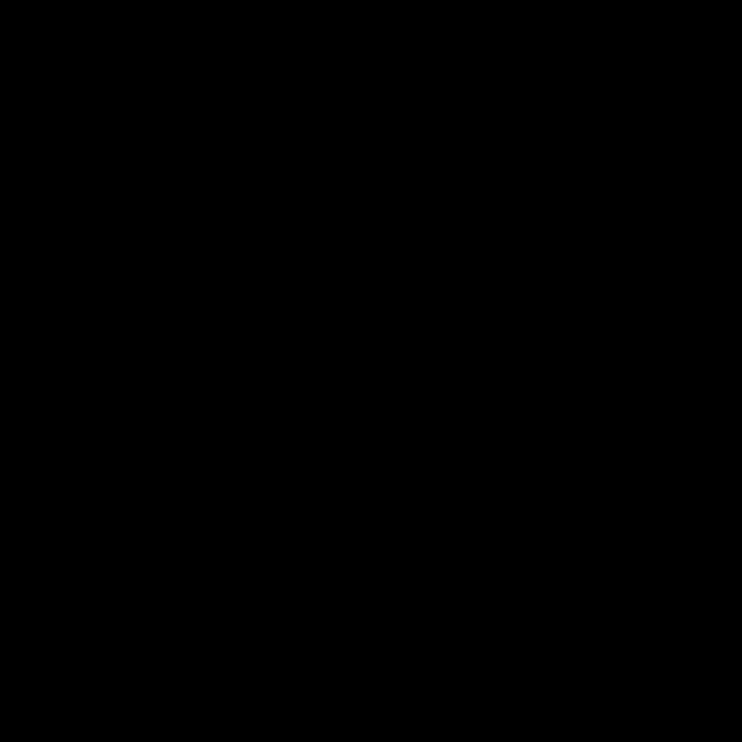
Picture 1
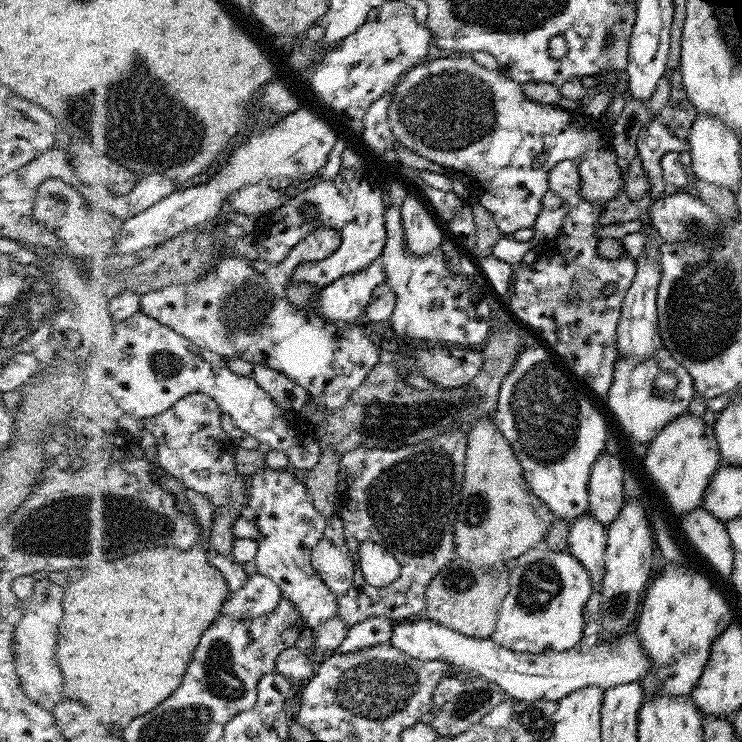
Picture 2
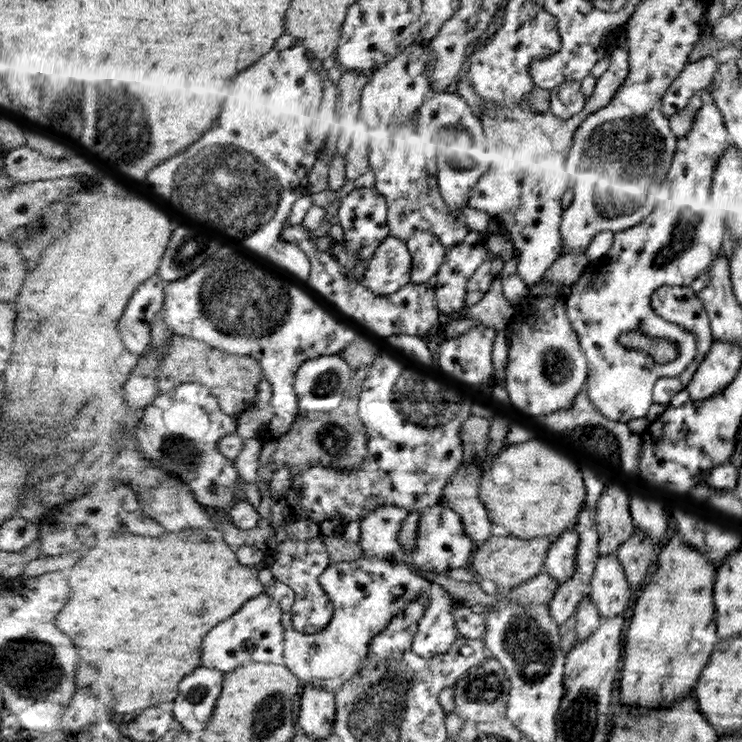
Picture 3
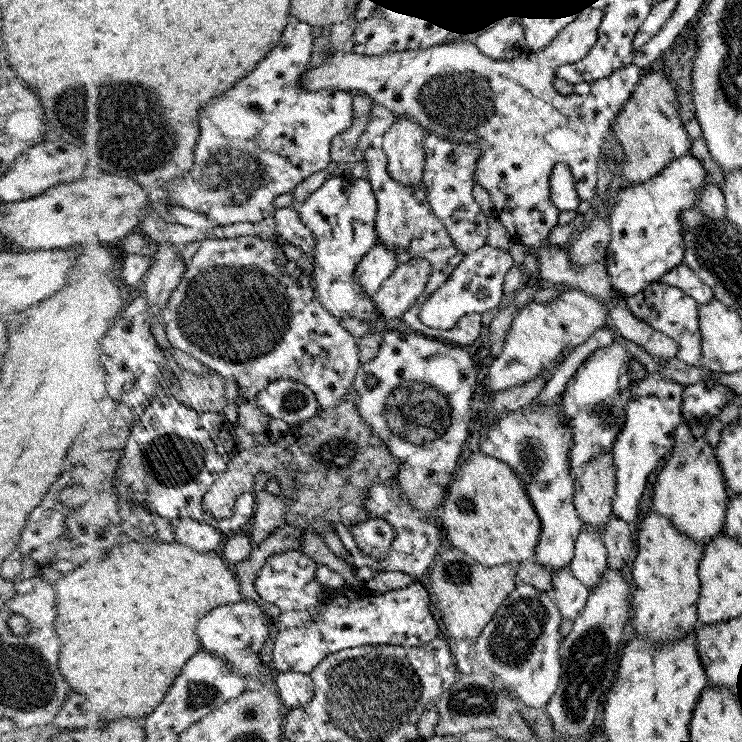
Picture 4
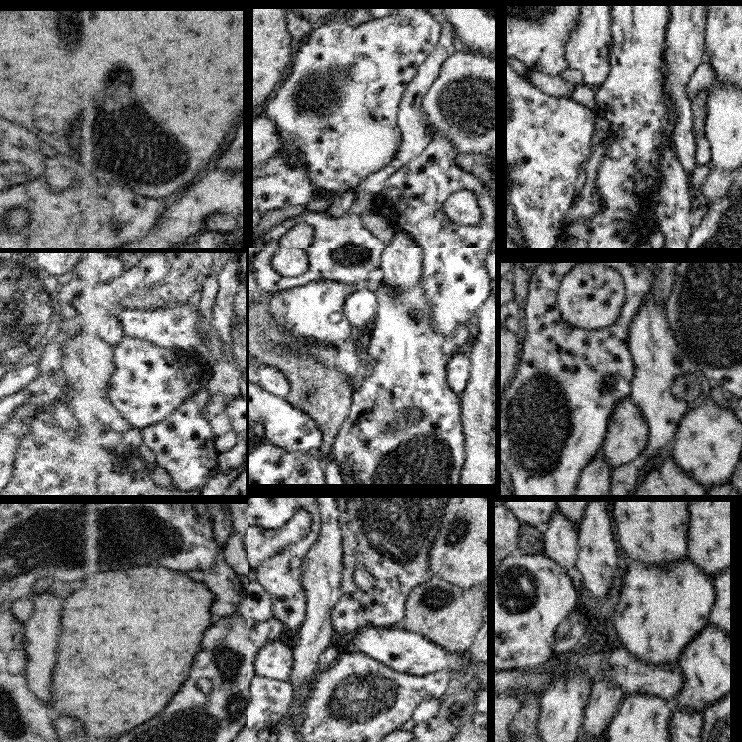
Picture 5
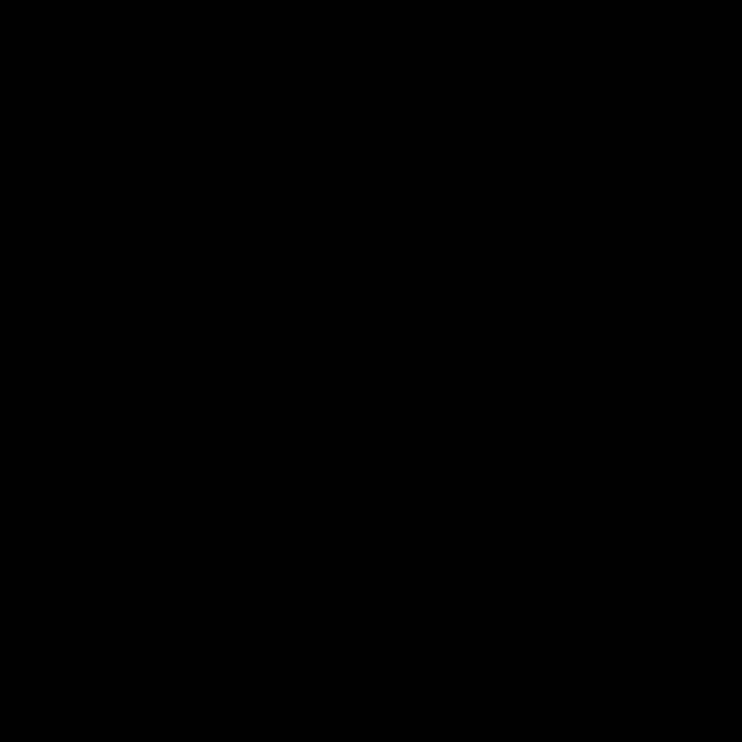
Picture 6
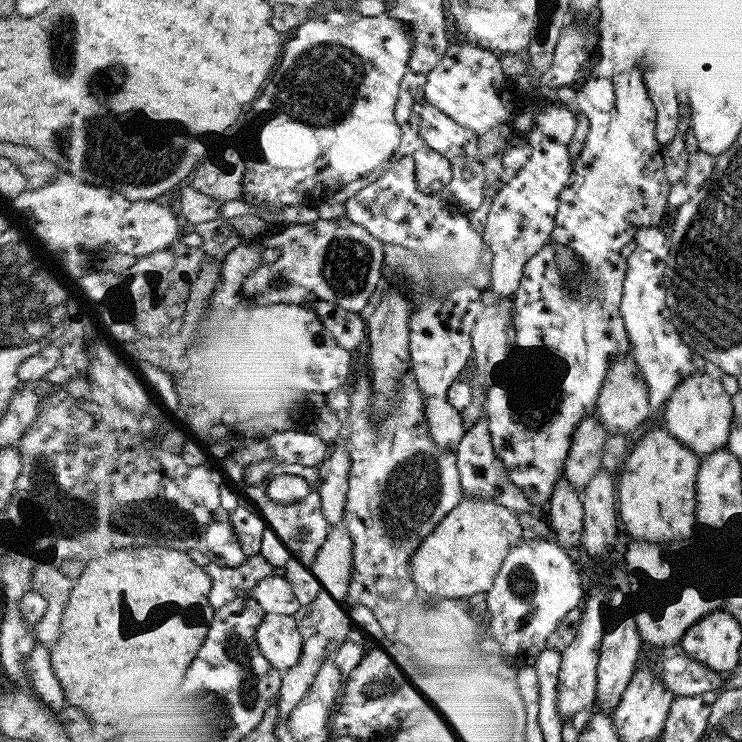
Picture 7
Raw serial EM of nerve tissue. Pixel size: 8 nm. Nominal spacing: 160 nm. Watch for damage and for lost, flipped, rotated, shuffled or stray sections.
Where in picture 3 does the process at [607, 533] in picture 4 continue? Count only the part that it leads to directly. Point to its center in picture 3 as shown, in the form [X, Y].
[636, 554]

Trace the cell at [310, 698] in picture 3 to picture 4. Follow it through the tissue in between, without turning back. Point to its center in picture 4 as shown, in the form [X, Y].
[297, 690]

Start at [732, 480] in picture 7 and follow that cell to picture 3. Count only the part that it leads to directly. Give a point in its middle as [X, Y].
[741, 582]

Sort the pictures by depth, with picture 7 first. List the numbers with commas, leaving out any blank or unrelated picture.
7, 5, 2, 4, 3

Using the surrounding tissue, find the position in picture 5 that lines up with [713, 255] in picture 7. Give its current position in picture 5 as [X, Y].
[721, 268]

